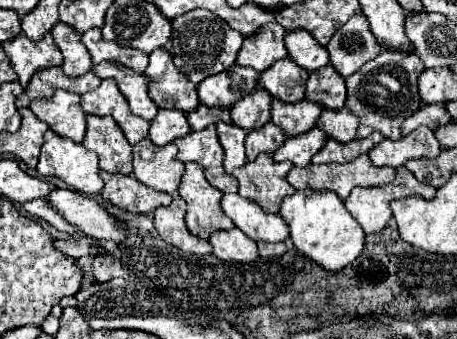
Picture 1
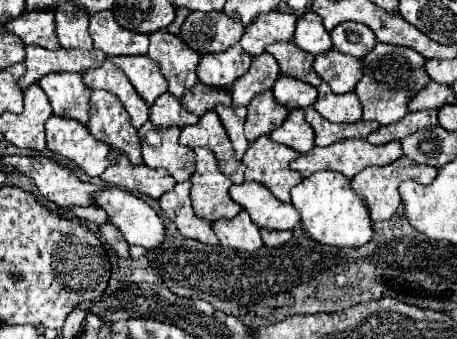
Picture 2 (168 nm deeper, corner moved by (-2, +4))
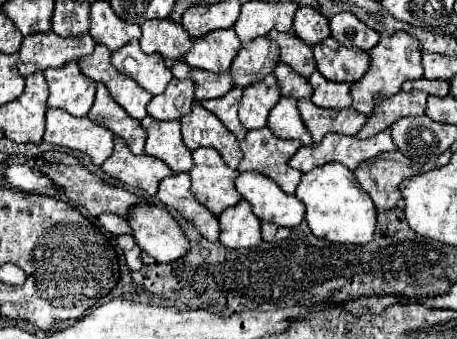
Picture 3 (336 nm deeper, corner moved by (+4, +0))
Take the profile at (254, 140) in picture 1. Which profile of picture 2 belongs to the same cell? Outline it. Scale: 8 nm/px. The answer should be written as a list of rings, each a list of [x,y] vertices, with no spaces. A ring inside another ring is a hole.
[[[270,90],[266,94],[258,94],[256,100],[252,100],[248,106],[248,118],[244,124],[246,140],[252,144],[256,138],[270,134],[272,130],[276,130],[276,126],[284,124],[286,116],[288,116],[288,110],[276,104]]]

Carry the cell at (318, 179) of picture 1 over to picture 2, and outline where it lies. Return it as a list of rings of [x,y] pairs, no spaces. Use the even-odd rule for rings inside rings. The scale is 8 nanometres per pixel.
[[[340,140],[340,142],[334,142],[332,146],[326,146],[326,148],[318,148],[318,146],[312,148],[308,154],[298,156],[296,160],[292,160],[290,166],[292,166],[292,170],[300,172],[304,178],[308,178],[310,174],[320,172],[320,170],[332,170],[332,172],[346,174],[346,178],[350,180],[360,170],[364,170],[368,166],[388,166],[390,162],[398,160],[400,156],[402,156],[400,142],[390,142],[390,144],[384,144],[384,146],[374,146],[368,140]]]

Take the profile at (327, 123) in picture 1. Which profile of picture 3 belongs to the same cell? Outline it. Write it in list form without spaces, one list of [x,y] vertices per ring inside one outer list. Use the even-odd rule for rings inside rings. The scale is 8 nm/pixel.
[[[314,70],[314,74],[308,78],[308,82],[314,88],[314,94],[310,100],[316,106],[320,106],[320,108],[348,108],[348,106],[352,106],[350,84],[330,82],[330,80],[322,78],[322,74],[318,74],[318,70]]]

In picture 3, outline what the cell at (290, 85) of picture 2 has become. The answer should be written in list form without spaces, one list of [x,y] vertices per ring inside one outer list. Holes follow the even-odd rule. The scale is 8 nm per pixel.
[[[278,62],[274,68],[274,76],[278,78],[278,86],[284,96],[294,96],[294,98],[304,98],[310,96],[310,82],[302,78],[298,72],[292,70],[292,66],[286,66],[284,62]]]

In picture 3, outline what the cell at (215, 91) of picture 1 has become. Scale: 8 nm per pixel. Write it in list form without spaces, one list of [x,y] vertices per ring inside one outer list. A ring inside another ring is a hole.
[[[234,28],[214,30],[198,40],[192,40],[190,50],[182,56],[192,68],[202,68],[208,72],[228,72],[230,64],[240,48]]]

